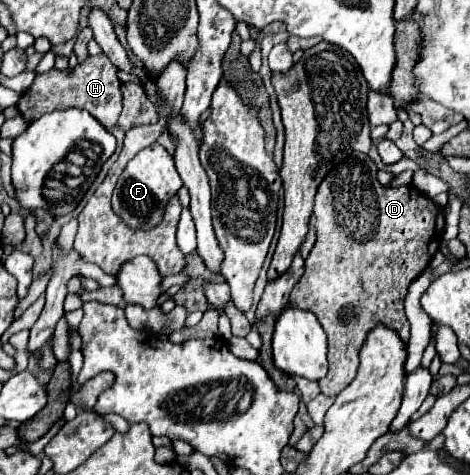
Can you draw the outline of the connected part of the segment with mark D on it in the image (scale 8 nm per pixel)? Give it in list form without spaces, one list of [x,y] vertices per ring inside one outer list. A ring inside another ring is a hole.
[[[353,152],[341,164],[337,164],[319,184],[313,214],[317,218],[315,236],[317,242],[305,260],[305,274],[291,292],[291,302],[301,308],[309,308],[325,328],[329,342],[329,372],[319,380],[319,388],[325,396],[337,396],[355,378],[359,366],[359,348],[373,324],[383,322],[409,340],[409,320],[403,310],[409,284],[427,268],[429,260],[439,248],[439,238],[445,226],[445,216],[431,198],[417,192],[413,186],[385,188],[377,180],[375,162],[361,152]]]

